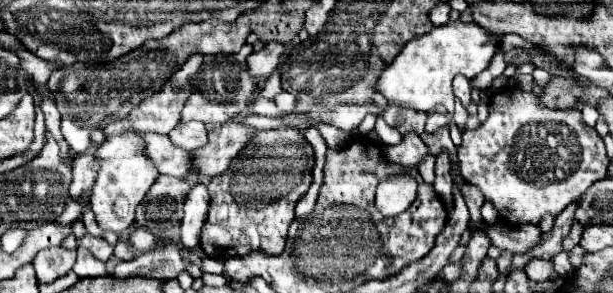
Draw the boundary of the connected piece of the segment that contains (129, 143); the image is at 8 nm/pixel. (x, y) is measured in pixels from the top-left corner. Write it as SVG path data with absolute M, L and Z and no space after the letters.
M139 133L107 137L105 145L97 149L95 159L99 161L99 173L91 193L91 209L101 229L111 229L119 235L133 225L135 209L145 199L145 193L159 173L157 169L153 169L153 163L143 155L143 137Z

